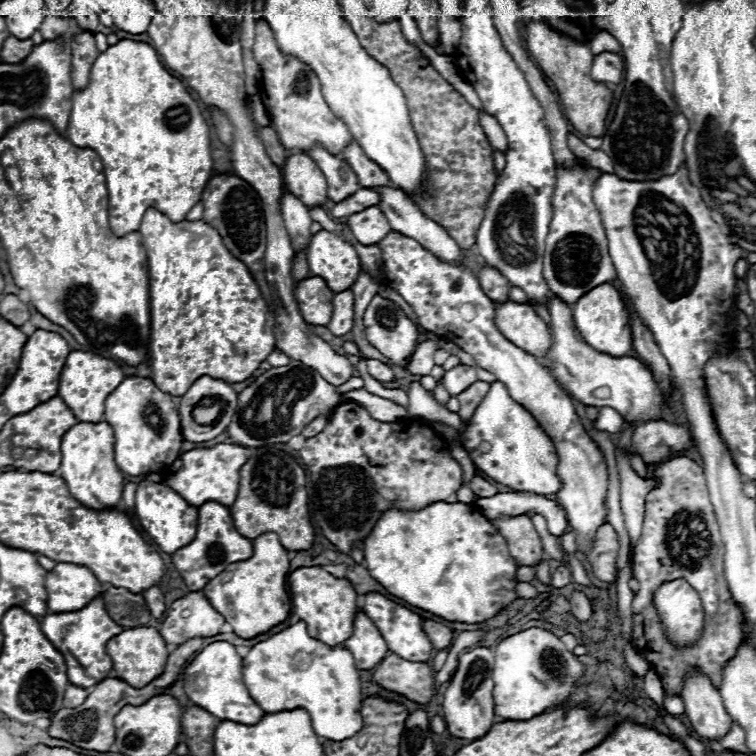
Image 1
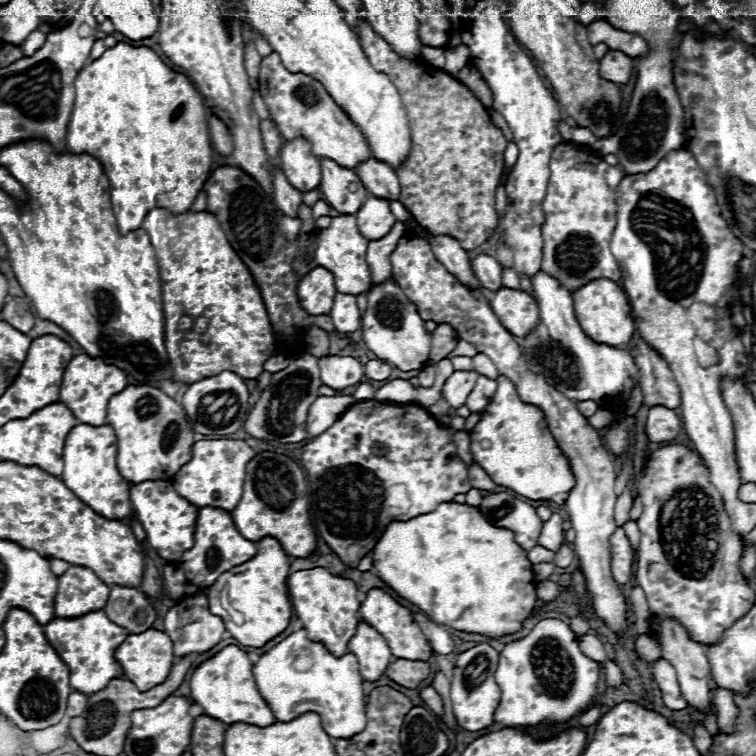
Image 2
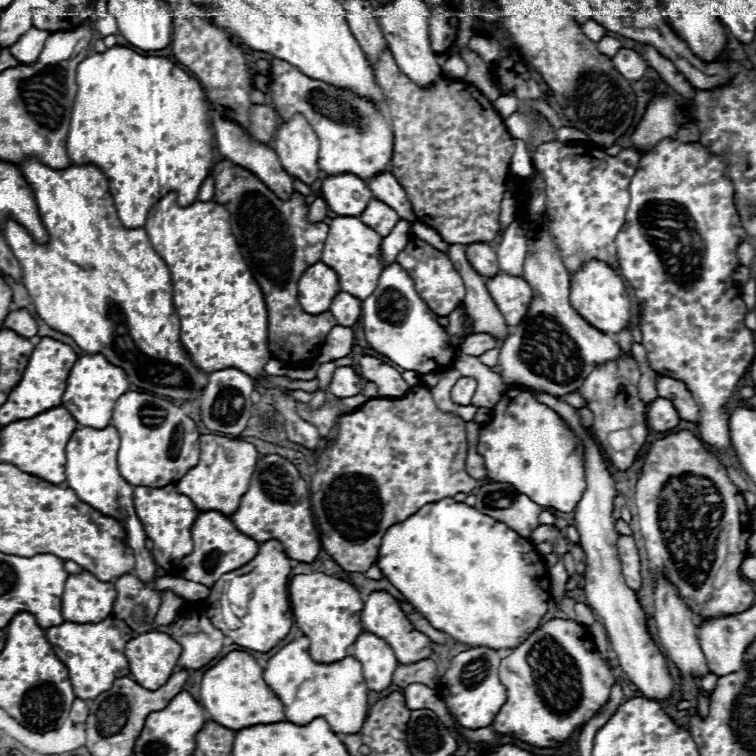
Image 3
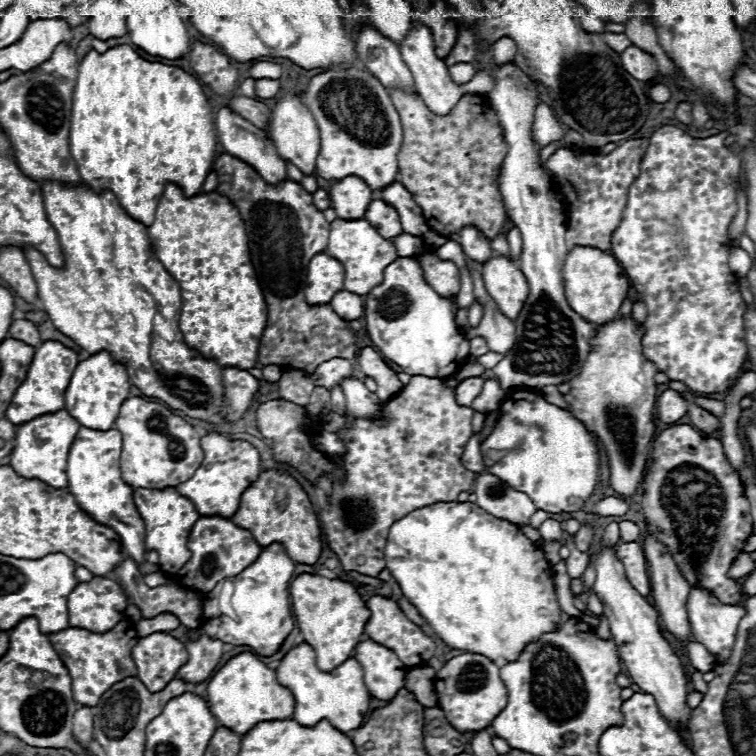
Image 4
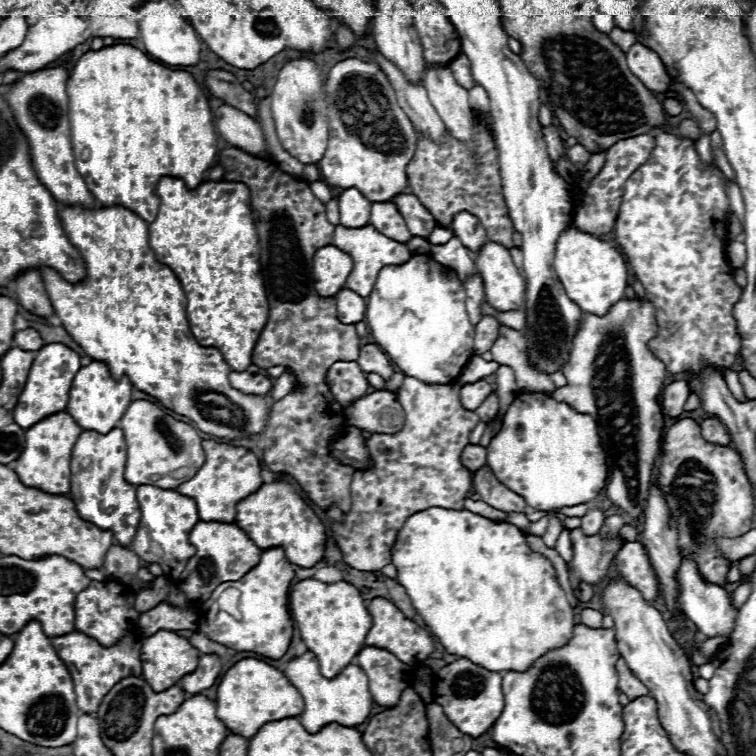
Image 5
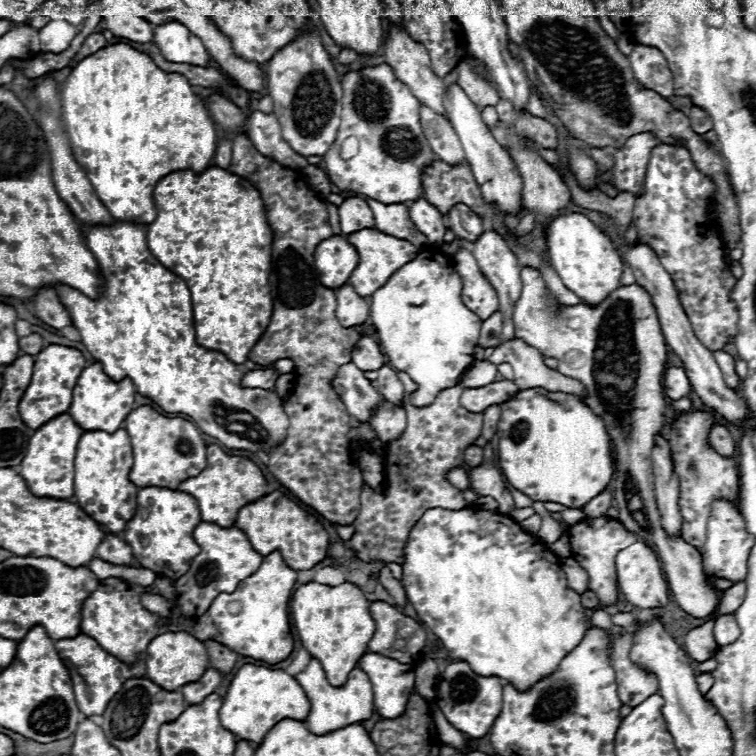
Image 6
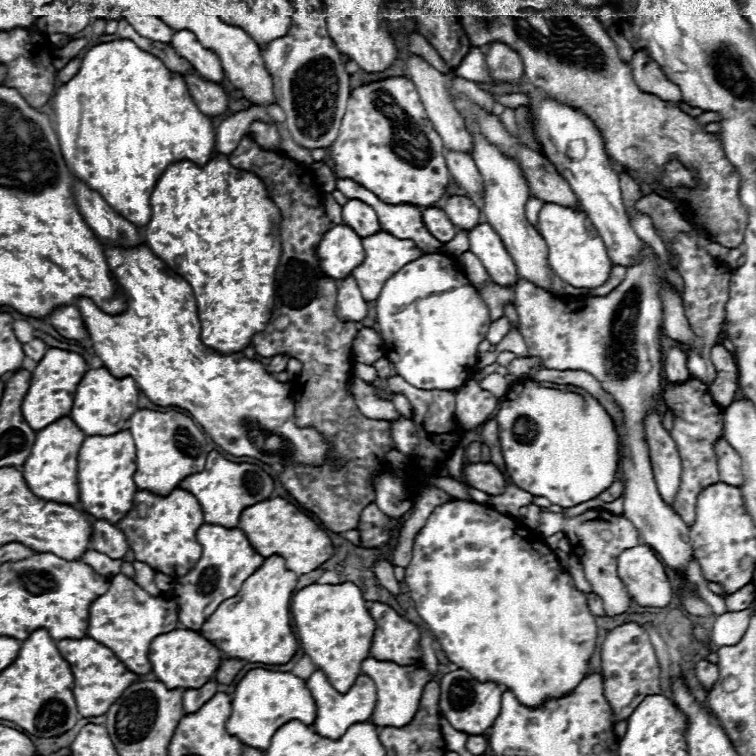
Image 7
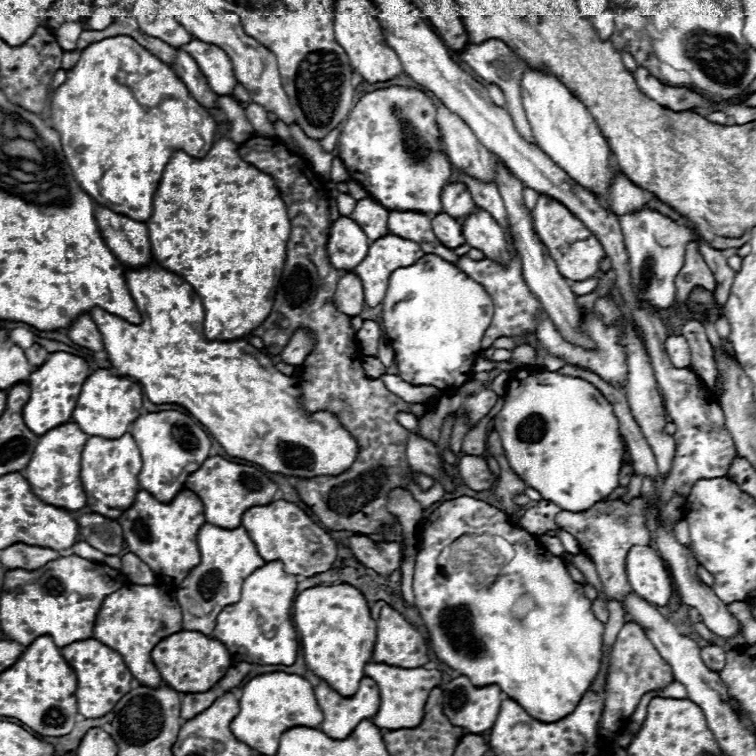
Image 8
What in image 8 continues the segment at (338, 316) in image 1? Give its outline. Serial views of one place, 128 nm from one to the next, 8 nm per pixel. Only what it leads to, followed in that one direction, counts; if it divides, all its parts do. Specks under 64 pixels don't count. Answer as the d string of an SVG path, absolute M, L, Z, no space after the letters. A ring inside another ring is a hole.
M354 272L344 274L338 280L338 288L336 288L336 294L334 294L334 304L336 304L338 312L342 312L350 318L358 316L364 310L366 302L364 302L362 282Z

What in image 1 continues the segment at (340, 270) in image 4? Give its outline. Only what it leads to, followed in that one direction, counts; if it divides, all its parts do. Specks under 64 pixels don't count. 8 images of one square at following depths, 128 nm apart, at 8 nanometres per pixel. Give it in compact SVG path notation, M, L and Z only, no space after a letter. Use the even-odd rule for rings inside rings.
M318 276L300 280L296 286L296 300L302 318L312 326L328 326L332 318L334 292Z

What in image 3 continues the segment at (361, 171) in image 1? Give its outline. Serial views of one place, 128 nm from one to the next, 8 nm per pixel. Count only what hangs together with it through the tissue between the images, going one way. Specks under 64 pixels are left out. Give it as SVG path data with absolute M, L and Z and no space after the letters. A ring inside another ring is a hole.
M384 170L384 172L376 174L374 178L366 180L366 184L372 190L372 194L374 194L376 200L380 200L380 202L388 204L390 208L394 208L398 212L398 216L404 218L404 220L408 220L410 224L416 222L416 216L412 212L410 200L406 198L404 188L400 186L400 182L394 178L392 172Z

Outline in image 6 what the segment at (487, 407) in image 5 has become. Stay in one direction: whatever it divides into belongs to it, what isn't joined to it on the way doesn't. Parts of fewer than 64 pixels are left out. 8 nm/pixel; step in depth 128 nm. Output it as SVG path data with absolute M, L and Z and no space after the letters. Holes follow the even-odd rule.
M494 404L494 406L488 406L484 412L484 426L482 426L482 436L484 438L492 438L494 432L496 432L496 424L498 424L498 418L500 418L500 404Z

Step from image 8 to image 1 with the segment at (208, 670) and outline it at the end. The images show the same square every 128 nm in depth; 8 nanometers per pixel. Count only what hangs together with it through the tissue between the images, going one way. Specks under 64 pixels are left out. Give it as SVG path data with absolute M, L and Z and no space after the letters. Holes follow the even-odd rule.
M146 626L128 628L122 634L110 638L110 642L106 644L106 652L112 660L114 676L134 688L144 688L154 678L158 678L164 672L164 666L168 660L168 648L166 648L164 638L160 636L156 628L146 628Z

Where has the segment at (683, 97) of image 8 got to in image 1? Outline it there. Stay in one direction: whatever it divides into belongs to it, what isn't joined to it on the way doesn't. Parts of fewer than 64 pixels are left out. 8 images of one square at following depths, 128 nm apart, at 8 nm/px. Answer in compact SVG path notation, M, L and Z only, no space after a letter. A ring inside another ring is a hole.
M602 52L594 56L592 70L590 70L590 78L594 78L594 82L618 84L622 80L622 74L624 74L622 56L612 54L612 52Z

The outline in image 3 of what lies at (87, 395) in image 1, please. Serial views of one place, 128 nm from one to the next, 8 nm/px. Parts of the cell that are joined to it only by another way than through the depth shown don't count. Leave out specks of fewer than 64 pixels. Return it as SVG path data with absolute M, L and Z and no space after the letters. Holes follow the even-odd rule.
M86 354L78 358L68 374L66 390L62 396L62 406L74 416L80 426L106 428L112 418L116 400L128 390L128 376L120 366L110 364L102 354Z

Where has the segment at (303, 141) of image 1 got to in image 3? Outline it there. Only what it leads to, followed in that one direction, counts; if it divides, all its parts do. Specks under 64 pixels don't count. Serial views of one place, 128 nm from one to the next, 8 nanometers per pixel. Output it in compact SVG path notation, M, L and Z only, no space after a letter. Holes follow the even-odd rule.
M274 58L270 62L268 90L274 108L284 122L294 114L302 114L316 132L320 142L318 166L322 172L350 172L362 180L368 180L388 168L392 156L392 132L386 118L368 100L362 100L352 92L338 90L320 80L312 80L280 58Z

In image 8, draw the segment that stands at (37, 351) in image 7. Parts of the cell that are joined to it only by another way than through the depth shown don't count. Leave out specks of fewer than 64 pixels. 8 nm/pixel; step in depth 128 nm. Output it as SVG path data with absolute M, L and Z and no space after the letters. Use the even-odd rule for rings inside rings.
M34 344L34 346L30 346L30 348L24 350L24 352L26 352L26 358L28 358L28 362L30 362L32 366L40 366L40 364L44 364L46 358L50 356L48 350L42 348L40 344Z

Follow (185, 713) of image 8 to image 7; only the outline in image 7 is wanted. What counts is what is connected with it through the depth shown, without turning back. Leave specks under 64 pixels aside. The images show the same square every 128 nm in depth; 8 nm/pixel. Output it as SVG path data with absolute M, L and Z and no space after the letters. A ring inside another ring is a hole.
M208 680L202 688L184 690L184 710L186 712L200 710L216 692L218 692L218 682L216 680Z

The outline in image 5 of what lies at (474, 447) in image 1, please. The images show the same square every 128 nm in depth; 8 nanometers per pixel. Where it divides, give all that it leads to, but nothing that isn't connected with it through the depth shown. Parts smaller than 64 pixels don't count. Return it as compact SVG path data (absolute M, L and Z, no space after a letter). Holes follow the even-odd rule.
M524 392L514 398L502 418L500 432L486 446L486 464L504 486L526 498L530 508L544 512L556 512L594 500L606 486L608 478L606 454L600 446L594 418L576 412L564 402L550 402L550 396L544 392Z

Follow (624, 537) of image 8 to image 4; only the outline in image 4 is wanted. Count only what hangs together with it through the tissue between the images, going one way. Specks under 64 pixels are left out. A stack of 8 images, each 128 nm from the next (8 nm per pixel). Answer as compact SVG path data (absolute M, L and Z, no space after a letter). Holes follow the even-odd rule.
M568 536L568 538L564 540L564 544L566 544L566 546L568 546L568 550L570 550L570 556L566 558L568 574L570 574L570 578L580 578L580 576L584 574L584 570L586 570L588 562L590 562L592 548L590 548L590 550L586 550L586 552L576 550L576 546L574 546L574 538L572 538L572 536Z

